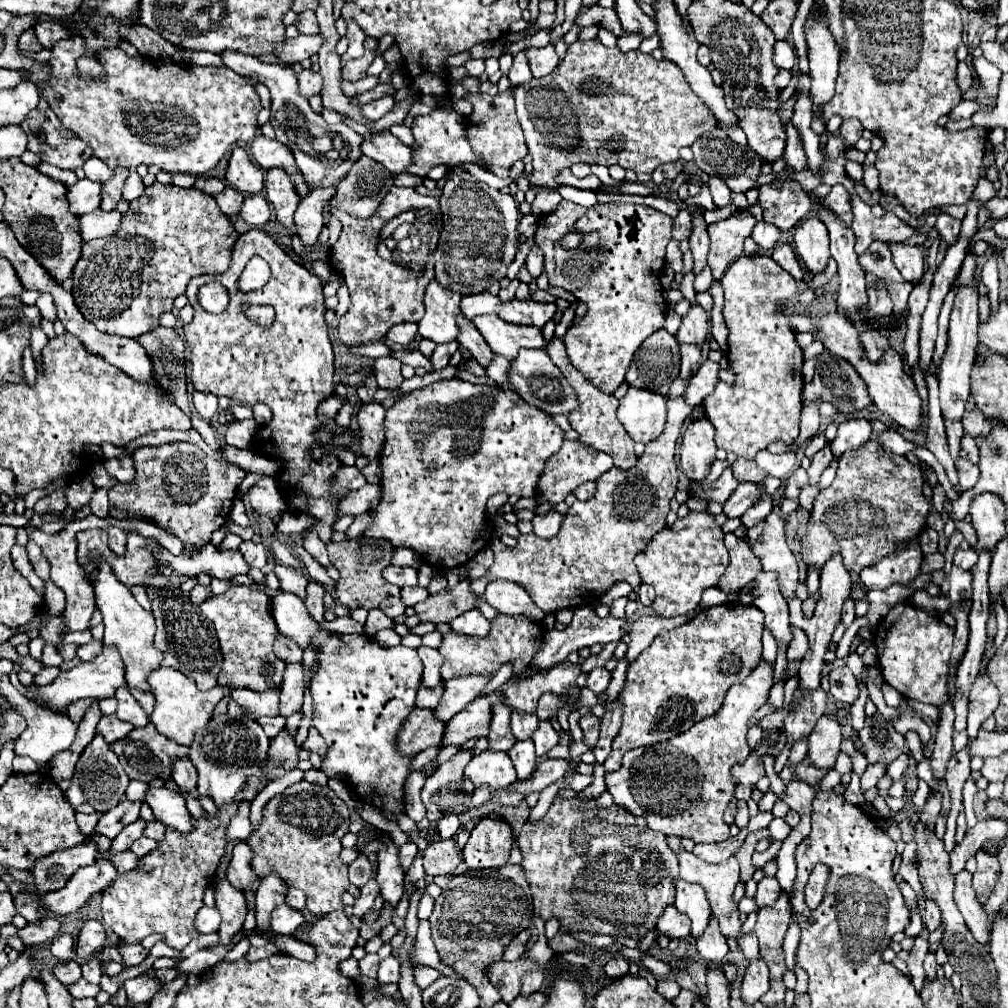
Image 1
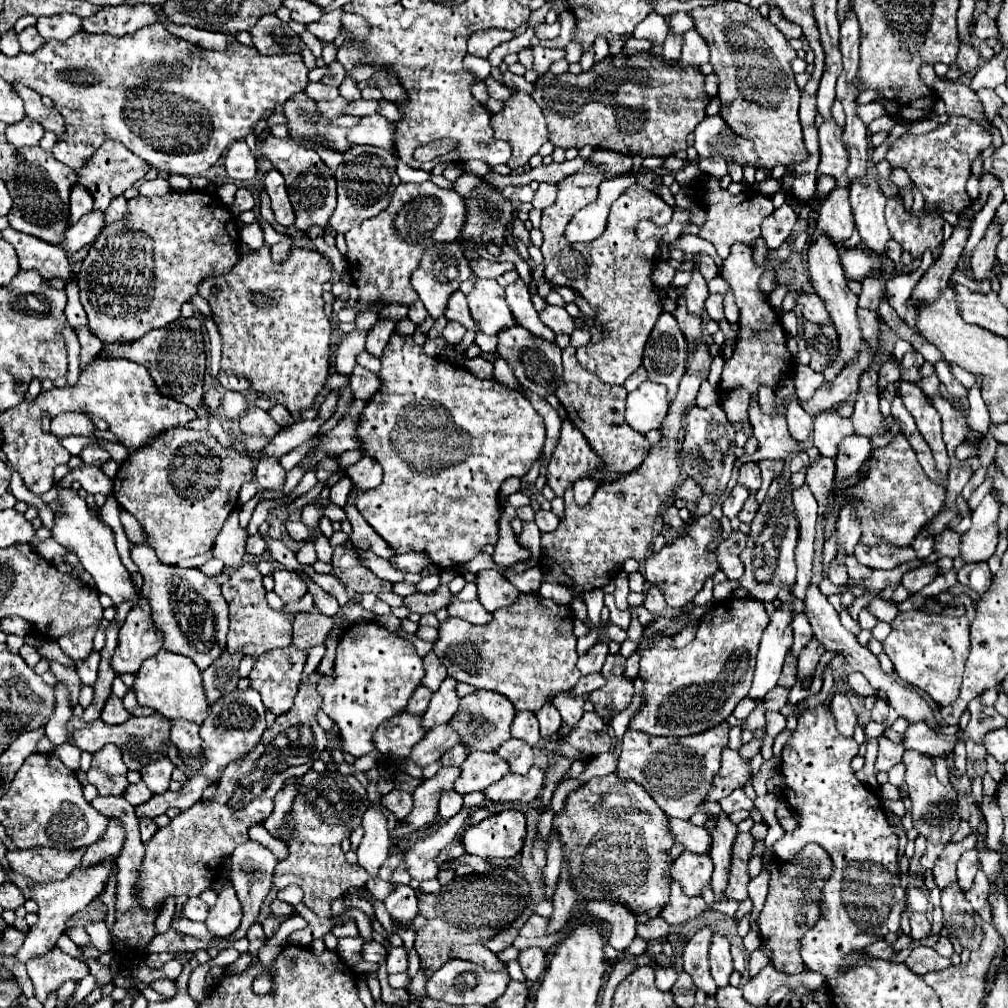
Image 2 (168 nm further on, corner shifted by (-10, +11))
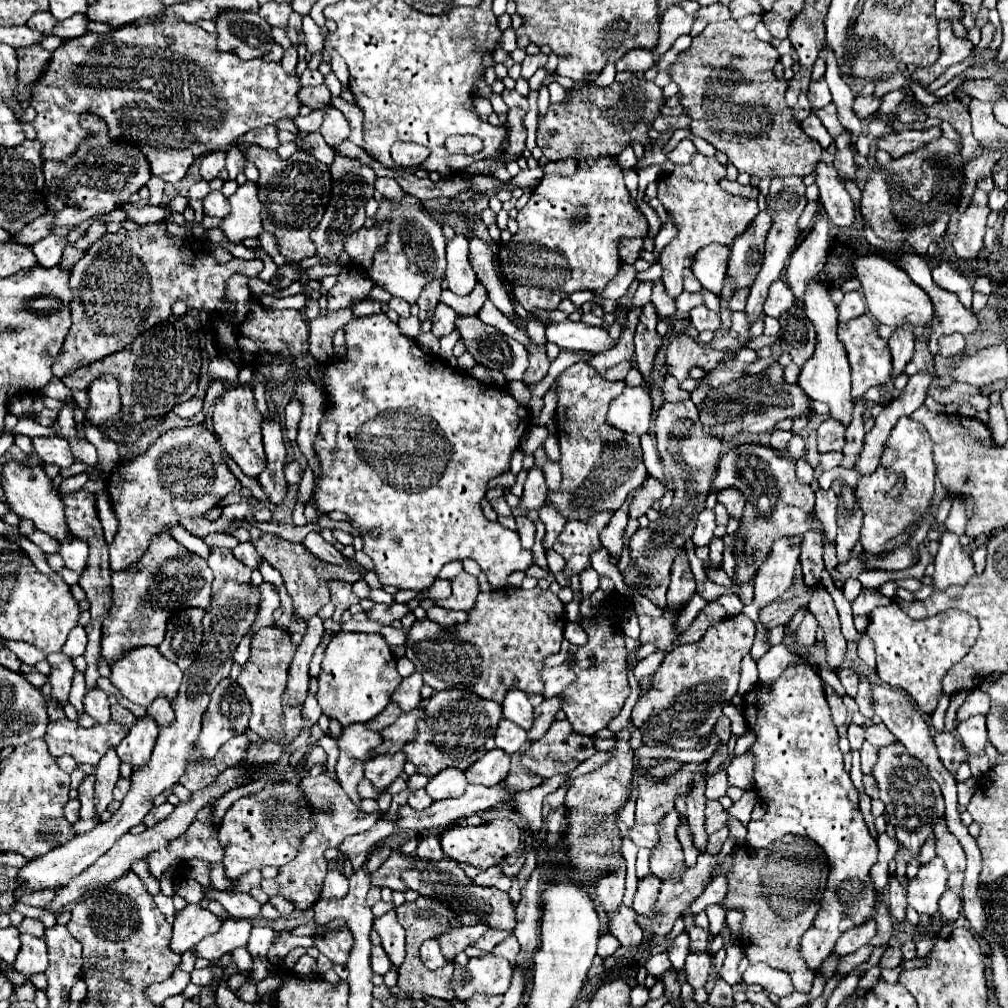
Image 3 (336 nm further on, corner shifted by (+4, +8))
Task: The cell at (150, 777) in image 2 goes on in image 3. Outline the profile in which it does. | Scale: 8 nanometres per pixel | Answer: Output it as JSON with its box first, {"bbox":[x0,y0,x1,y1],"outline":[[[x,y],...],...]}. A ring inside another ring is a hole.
{"bbox":[115,716,159,768],"outline":[[[141,716],[129,728],[129,734],[121,740],[121,744],[115,748],[117,756],[121,758],[121,762],[133,764],[133,768],[147,764],[157,736],[159,736],[157,722],[151,716]]]}

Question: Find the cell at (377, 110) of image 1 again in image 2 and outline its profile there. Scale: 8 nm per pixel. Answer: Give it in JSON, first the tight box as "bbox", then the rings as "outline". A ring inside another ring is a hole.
{"bbox":[345,99,381,117],"outline":[[[359,99],[359,101],[353,101],[353,103],[345,109],[345,113],[347,113],[347,115],[361,115],[361,117],[365,117],[365,115],[377,113],[377,111],[379,111],[379,105],[381,105],[381,101],[375,101],[375,99],[371,99],[371,101]]]}

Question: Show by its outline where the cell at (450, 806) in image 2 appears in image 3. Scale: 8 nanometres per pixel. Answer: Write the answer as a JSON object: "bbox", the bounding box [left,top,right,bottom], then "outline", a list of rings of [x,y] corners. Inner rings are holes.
{"bbox":[407,790,433,810],"outline":[[[415,790],[409,794],[407,798],[407,804],[413,808],[413,810],[425,810],[433,800],[429,800],[429,794],[423,792],[423,790]]]}

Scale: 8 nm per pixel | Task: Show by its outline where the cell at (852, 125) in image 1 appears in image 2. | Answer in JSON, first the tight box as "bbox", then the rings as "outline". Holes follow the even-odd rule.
{"bbox":[857,103,883,125],"outline":[[[867,103],[867,105],[859,105],[857,107],[857,117],[865,123],[865,125],[869,125],[873,119],[877,119],[877,117],[881,117],[883,115],[883,109],[879,109],[879,105],[875,105],[875,103]]]}

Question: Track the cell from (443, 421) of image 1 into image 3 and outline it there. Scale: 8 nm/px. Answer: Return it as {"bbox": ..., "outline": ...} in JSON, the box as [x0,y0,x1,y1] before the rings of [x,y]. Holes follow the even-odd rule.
{"bbox":[313,314,533,590],"outline":[[[371,314],[371,316],[363,316],[363,318],[353,318],[351,322],[347,322],[343,326],[343,330],[345,330],[347,356],[337,358],[337,360],[329,360],[325,364],[325,376],[323,376],[329,408],[327,408],[327,412],[325,412],[321,424],[319,424],[319,434],[313,442],[315,454],[319,458],[319,468],[321,468],[321,478],[319,478],[319,482],[315,484],[315,490],[313,490],[315,508],[319,508],[323,514],[329,514],[333,510],[341,510],[351,518],[351,524],[357,530],[361,530],[361,532],[375,530],[377,532],[377,536],[363,534],[363,544],[365,544],[363,552],[373,560],[375,574],[377,574],[381,584],[391,584],[391,586],[405,588],[405,590],[423,590],[423,588],[429,588],[433,584],[439,570],[447,562],[471,558],[481,566],[481,570],[487,576],[487,582],[493,590],[505,588],[511,572],[527,570],[527,568],[533,566],[533,554],[525,552],[521,548],[521,544],[517,540],[517,532],[511,532],[509,528],[501,526],[499,522],[489,522],[483,516],[481,498],[487,492],[487,482],[491,478],[499,476],[501,472],[509,470],[511,454],[519,446],[519,442],[521,442],[521,438],[527,430],[527,416],[529,414],[519,406],[519,402],[505,388],[485,386],[483,382],[475,380],[473,376],[449,368],[435,354],[425,354],[413,338],[407,338],[399,332],[399,326],[395,322],[391,322],[387,314]]]}

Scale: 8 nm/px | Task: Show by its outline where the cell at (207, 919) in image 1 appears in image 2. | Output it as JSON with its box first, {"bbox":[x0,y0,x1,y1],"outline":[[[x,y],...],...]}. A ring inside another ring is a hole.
{"bbox":[183,897,211,921],"outline":[[[199,897],[197,899],[187,899],[187,903],[183,905],[183,915],[191,921],[205,921],[209,909],[211,907],[207,903],[203,903]]]}

